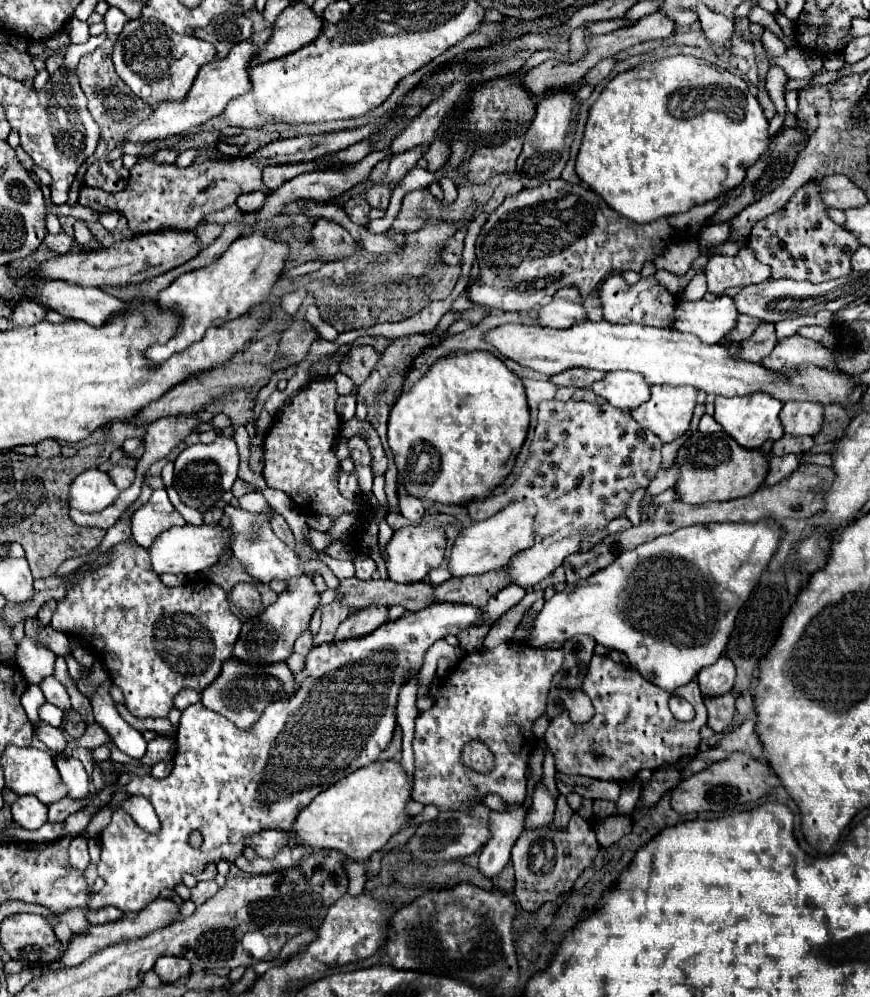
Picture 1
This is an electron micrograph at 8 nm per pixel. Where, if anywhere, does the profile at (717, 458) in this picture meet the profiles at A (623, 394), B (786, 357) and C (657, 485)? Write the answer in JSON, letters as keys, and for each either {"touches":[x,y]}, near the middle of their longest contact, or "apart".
{"A":"apart","B":"apart","C":{"touches":[678,473]}}

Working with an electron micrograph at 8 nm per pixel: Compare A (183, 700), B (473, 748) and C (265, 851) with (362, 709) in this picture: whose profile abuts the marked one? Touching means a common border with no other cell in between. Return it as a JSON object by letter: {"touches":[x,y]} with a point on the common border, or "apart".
{"A":{"touches":[190,705]},"B":"apart","C":{"touches":[262,831]}}

